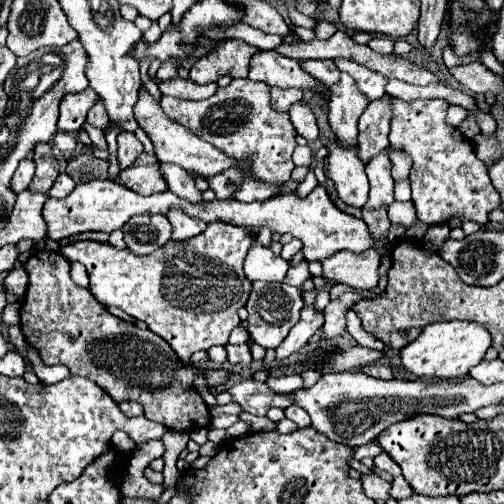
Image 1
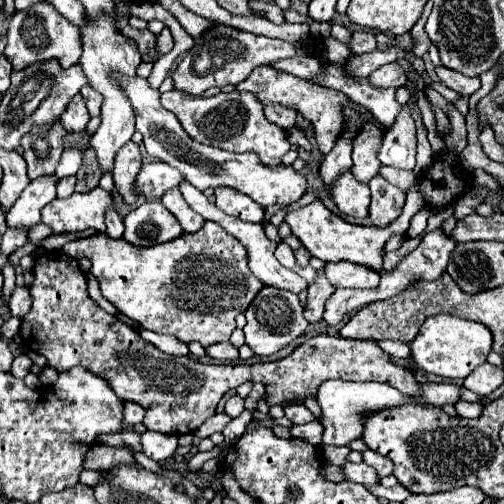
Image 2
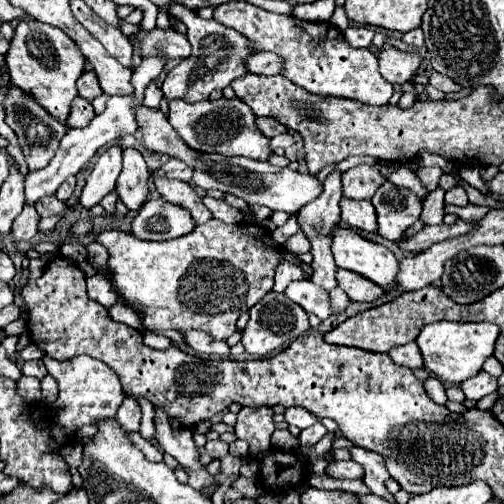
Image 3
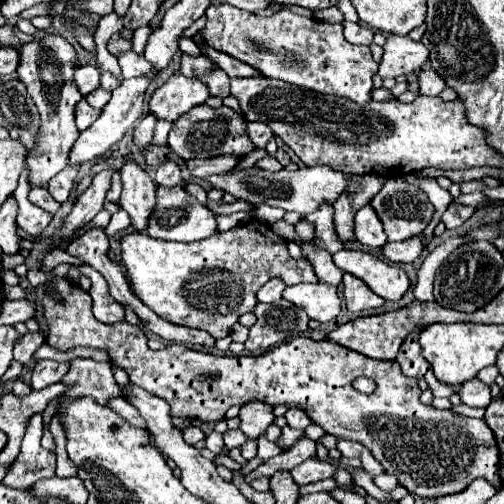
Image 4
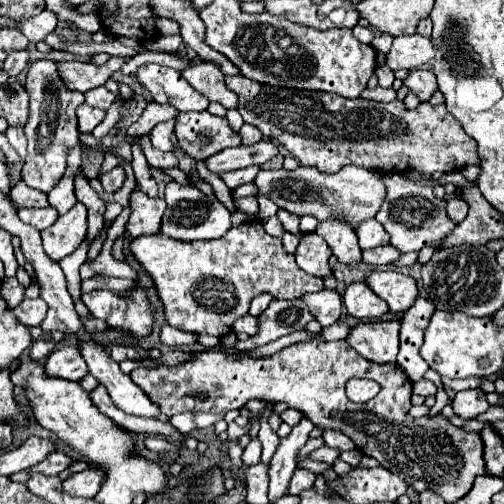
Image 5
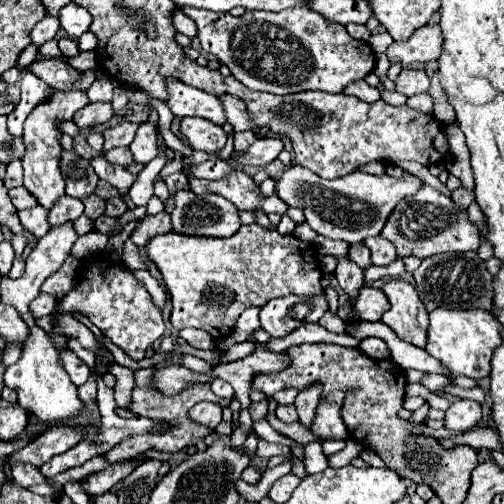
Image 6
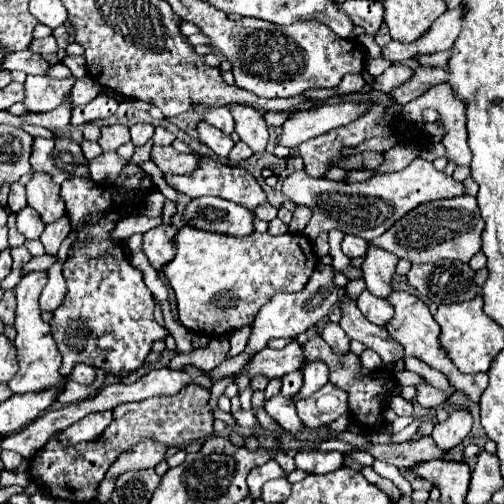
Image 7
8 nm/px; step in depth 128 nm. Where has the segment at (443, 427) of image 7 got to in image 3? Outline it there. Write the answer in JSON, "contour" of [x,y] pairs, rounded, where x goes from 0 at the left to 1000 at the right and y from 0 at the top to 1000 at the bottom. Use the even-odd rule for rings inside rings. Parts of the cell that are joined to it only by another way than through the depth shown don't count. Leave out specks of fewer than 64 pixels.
{"contour":[[[948,738],[944,746],[937,746],[937,754],[921,754],[921,762],[913,762],[917,778],[925,782],[925,790],[933,794],[952,794],[972,778],[988,774],[988,754],[980,746],[972,746],[968,738]]]}

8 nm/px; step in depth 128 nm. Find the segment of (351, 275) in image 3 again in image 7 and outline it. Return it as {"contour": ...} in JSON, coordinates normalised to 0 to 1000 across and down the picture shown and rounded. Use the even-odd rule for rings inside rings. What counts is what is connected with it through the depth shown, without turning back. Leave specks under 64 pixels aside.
{"contour":[[[730,575],[710,587],[710,611],[746,647],[766,647],[782,623],[782,611],[766,591],[738,587]]]}

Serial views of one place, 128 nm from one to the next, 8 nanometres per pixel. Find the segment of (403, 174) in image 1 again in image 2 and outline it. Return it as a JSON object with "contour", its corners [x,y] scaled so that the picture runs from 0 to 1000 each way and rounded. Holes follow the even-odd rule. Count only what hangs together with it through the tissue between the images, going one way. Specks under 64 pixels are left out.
{"contour":[[[806,210],[802,222],[790,230],[786,246],[768,256],[750,317],[766,329],[782,329],[794,337],[821,337],[821,329],[825,329],[825,264],[821,238]]]}

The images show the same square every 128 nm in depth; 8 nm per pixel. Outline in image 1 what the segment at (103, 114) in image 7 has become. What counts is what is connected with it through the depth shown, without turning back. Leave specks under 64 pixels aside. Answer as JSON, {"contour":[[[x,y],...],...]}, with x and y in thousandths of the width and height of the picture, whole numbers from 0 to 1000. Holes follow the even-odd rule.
{"contour":[[[179,171],[167,183],[135,187],[119,202],[115,258],[135,262],[135,266],[151,266],[169,244],[175,218],[183,214],[183,206],[190,206],[190,198],[194,198],[194,190],[190,190],[190,183],[183,183]]]}

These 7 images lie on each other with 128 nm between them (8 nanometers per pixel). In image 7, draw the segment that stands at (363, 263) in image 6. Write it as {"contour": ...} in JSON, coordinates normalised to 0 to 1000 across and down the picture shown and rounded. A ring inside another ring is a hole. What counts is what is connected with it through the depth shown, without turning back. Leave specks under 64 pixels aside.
{"contour":[[[683,468],[679,500],[690,512],[718,512],[726,504],[726,492],[730,492],[730,480],[726,476],[718,476],[710,468]]]}

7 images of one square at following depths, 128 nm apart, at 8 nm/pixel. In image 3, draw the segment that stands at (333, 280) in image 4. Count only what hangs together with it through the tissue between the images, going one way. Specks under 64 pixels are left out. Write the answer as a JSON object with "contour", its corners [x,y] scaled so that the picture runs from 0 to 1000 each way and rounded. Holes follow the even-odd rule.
{"contour":[[[663,571],[655,579],[655,603],[659,603],[659,623],[675,623],[694,607],[698,595],[690,595],[690,587],[683,587],[679,571]]]}

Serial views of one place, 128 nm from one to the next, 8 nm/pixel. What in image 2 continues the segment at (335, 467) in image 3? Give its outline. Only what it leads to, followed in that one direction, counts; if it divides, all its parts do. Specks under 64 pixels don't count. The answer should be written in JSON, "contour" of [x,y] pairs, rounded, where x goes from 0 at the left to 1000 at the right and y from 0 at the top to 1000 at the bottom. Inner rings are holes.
{"contour":[[[722,917],[714,921],[683,921],[683,937],[687,937],[687,952],[694,956],[710,956],[718,964],[750,964],[754,960],[754,944],[746,944],[746,933]]]}

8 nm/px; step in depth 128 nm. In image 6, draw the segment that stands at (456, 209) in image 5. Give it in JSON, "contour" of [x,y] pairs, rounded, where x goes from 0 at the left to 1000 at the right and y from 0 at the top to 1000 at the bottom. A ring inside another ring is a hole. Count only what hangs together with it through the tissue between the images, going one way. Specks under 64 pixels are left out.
{"contour":[[[921,373],[901,377],[893,393],[897,393],[897,401],[901,401],[909,413],[929,413],[929,405],[937,401],[937,385],[933,385],[929,377],[921,377]]]}

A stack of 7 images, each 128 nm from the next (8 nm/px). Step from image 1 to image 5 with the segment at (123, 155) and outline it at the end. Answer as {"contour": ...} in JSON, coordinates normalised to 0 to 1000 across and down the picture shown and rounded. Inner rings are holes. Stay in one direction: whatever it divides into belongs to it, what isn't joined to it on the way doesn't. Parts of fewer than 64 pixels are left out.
{"contour":[[[270,369],[258,381],[258,433],[250,444],[250,460],[270,472],[282,464],[310,464],[317,456],[317,437],[329,417],[329,401],[321,393],[298,393],[290,381]]]}

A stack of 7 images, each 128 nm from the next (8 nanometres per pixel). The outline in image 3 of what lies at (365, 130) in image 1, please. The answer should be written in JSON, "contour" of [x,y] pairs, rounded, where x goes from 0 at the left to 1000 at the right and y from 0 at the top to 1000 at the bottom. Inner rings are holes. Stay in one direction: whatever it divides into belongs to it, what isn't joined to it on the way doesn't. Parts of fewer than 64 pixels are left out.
{"contour":[[[714,325],[706,333],[694,333],[679,349],[679,381],[690,393],[738,393],[746,373],[762,361],[746,329],[726,329]]]}

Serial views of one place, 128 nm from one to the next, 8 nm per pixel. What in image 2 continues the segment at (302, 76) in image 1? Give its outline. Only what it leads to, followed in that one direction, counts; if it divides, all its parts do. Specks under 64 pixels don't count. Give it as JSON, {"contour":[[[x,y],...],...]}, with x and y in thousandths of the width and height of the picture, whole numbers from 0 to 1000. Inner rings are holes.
{"contour":[[[532,127],[504,135],[500,151],[492,151],[492,159],[476,163],[468,171],[472,179],[492,179],[504,183],[520,206],[536,206],[536,202],[552,202],[563,210],[575,210],[583,218],[591,218],[603,234],[611,234],[627,258],[627,278],[631,278],[631,294],[639,306],[651,306],[671,274],[671,266],[679,262],[679,226],[675,226],[675,210],[690,202],[690,194],[659,175],[643,175],[619,159],[599,159],[587,155],[571,143],[548,143],[544,135],[532,135]]]}

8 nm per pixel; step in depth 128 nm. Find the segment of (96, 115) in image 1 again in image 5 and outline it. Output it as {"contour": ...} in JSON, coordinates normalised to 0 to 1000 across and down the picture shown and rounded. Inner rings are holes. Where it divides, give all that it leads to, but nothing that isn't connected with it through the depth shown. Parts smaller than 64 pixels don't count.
{"contour":[[[222,113],[210,127],[202,127],[200,131],[190,131],[183,123],[147,119],[147,123],[119,123],[115,135],[119,135],[119,151],[123,151],[127,167],[139,179],[171,183],[179,175],[202,171],[218,155],[218,147],[238,139],[256,117]]]}

